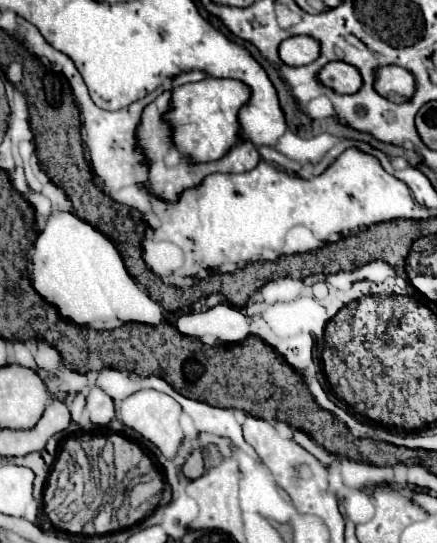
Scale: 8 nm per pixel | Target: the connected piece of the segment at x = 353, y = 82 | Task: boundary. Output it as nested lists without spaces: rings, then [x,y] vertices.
[[[343,61],[327,63],[319,73],[319,81],[335,89],[337,93],[349,93],[349,95],[353,95],[355,91],[359,91],[359,87],[363,87],[363,77],[359,75],[359,69]]]

